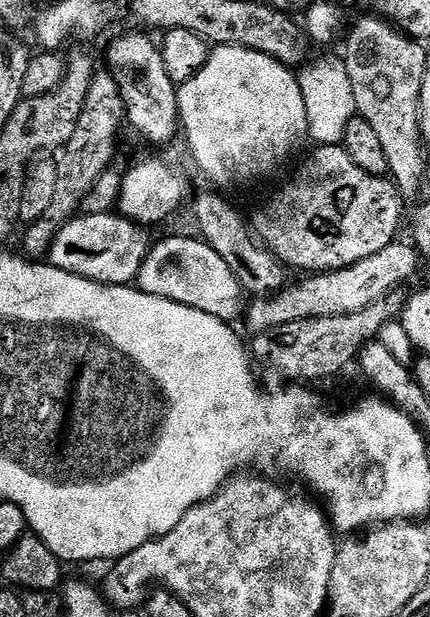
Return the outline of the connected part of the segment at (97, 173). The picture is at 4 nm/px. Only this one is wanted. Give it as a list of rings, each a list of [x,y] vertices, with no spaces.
[[[110,72],[96,73],[93,84],[89,88],[89,96],[86,97],[81,120],[73,136],[58,155],[60,158],[57,158],[57,189],[53,195],[53,201],[36,222],[26,227],[27,235],[23,238],[22,250],[26,257],[32,260],[43,260],[50,255],[51,245],[57,232],[61,232],[61,228],[65,228],[65,224],[80,213],[85,196],[89,196],[97,180],[107,170],[112,169],[114,162],[111,161],[115,158],[119,129],[124,129],[125,126],[126,112],[123,96],[114,75]]]

